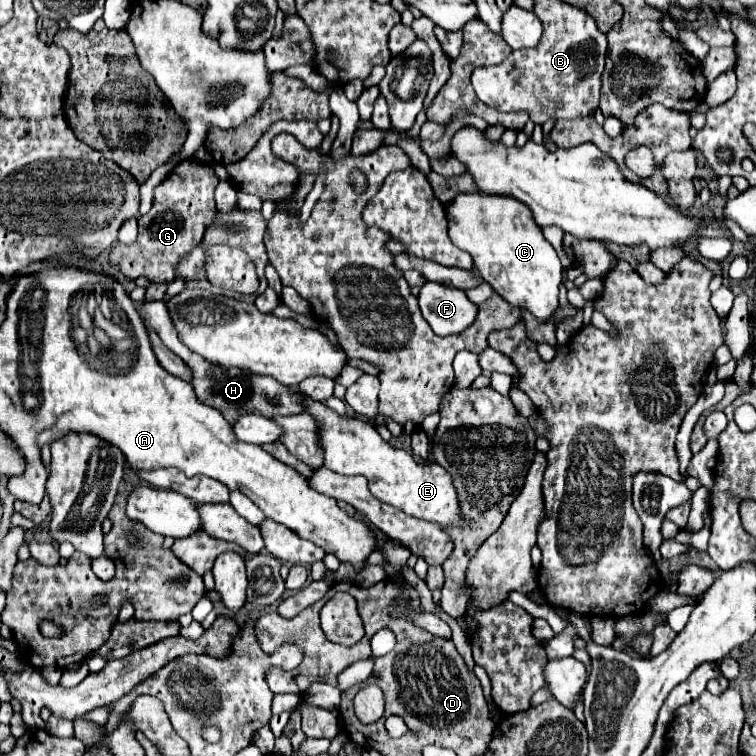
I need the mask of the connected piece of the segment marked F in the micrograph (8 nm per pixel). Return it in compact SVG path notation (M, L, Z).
M425 283L421 287L419 307L435 335L441 337L465 331L475 321L477 311L477 305L473 305L463 291L439 283Z

